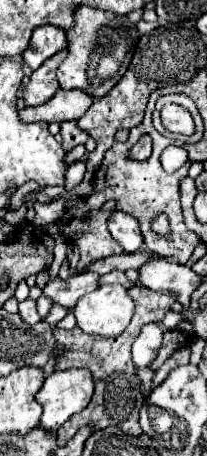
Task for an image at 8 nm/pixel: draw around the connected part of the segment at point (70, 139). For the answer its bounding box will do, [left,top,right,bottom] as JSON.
[60,121,90,151]

